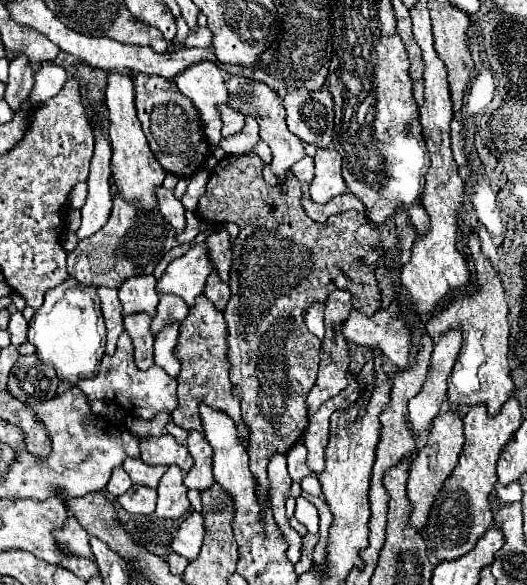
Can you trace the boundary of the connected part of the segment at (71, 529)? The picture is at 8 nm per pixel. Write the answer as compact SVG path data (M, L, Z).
M69 516L65 528L55 530L53 536L61 544L61 548L65 548L65 552L73 552L77 556L85 556L93 560L91 546L89 546L89 534L85 532L85 528L81 528L81 524L77 524L77 520L73 520L73 516Z

